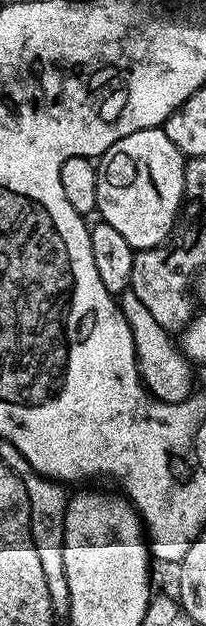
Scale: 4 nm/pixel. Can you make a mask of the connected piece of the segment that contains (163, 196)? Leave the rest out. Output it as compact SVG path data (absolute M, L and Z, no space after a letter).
M165 129L132 132L132 136L116 140L116 144L101 155L97 172L97 213L101 221L112 224L112 228L128 240L134 251L160 246L173 235L170 233L178 218L178 205L186 190L188 162L176 144L168 140Z

